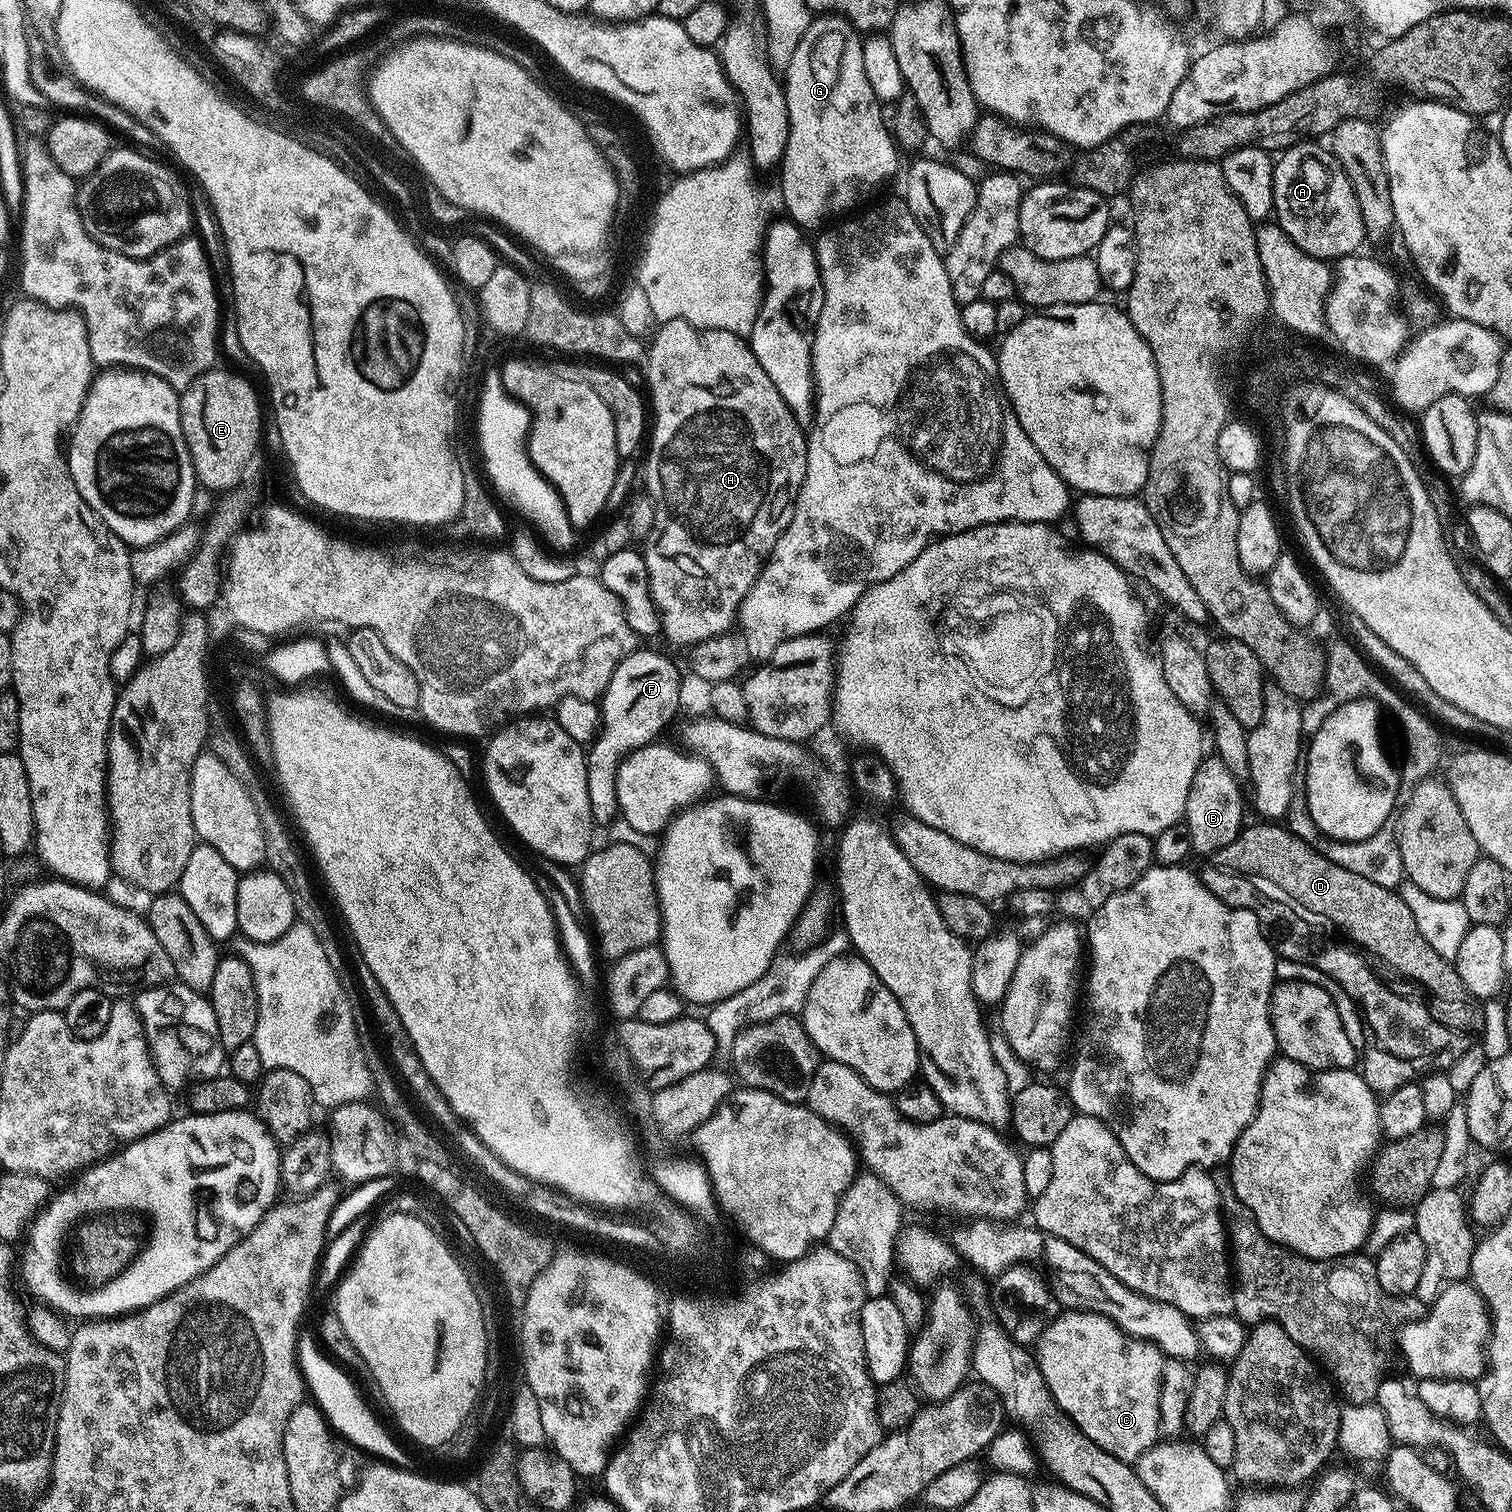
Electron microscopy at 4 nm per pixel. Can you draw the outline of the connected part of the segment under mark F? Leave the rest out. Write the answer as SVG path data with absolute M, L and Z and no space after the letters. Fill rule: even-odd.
M637 650L620 660L599 705L602 727L587 749L586 790L590 790L592 823L607 826L617 819L616 770L629 752L653 743L680 708L680 672L668 656Z

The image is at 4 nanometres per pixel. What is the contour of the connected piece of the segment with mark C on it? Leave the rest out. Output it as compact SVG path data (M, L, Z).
M1064 1310L1061 1311L1060 1315L1057 1316L1047 1328L1045 1328L1040 1339L1036 1341L1034 1345L1034 1355L1036 1358L1036 1365L1042 1370L1042 1378L1046 1378L1046 1386L1050 1390L1054 1402L1058 1402L1060 1409L1075 1422L1078 1426L1078 1430L1082 1430L1082 1434L1086 1434L1086 1438L1090 1438L1090 1442L1102 1446L1102 1450L1114 1454L1114 1458L1135 1462L1146 1449L1151 1448L1153 1444L1161 1439L1160 1387L1162 1386L1162 1368L1166 1357L1164 1353L1161 1352L1158 1345L1152 1343L1151 1340L1139 1340L1137 1336L1131 1336L1123 1332L1114 1321L1110 1318L1106 1318L1102 1314Z

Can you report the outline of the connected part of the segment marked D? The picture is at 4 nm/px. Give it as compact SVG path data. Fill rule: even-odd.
M1249 823L1241 828L1238 838L1234 838L1230 846L1222 846L1222 850L1211 856L1211 863L1252 880L1254 886L1258 886L1258 890L1266 894L1266 898L1291 906L1302 918L1331 926L1333 929L1336 927L1338 931L1345 932L1353 940L1349 941L1357 949L1363 950L1369 957L1377 956L1382 963L1389 964L1394 971L1408 976L1409 981L1424 980L1424 984L1428 984L1432 992L1440 992L1444 1000L1460 1000L1464 987L1462 978L1458 978L1455 963L1442 959L1438 950L1434 950L1434 946L1430 946L1426 938L1422 938L1422 933L1418 931L1418 926L1414 922L1414 914L1410 914L1410 906L1402 902L1399 891L1378 886L1378 882L1370 882L1370 878L1362 878L1362 874L1354 874L1354 870L1345 870L1344 867L1338 866L1323 851L1320 853L1318 849L1311 848L1302 837L1287 832L1282 826L1283 823L1260 823L1264 824Z

